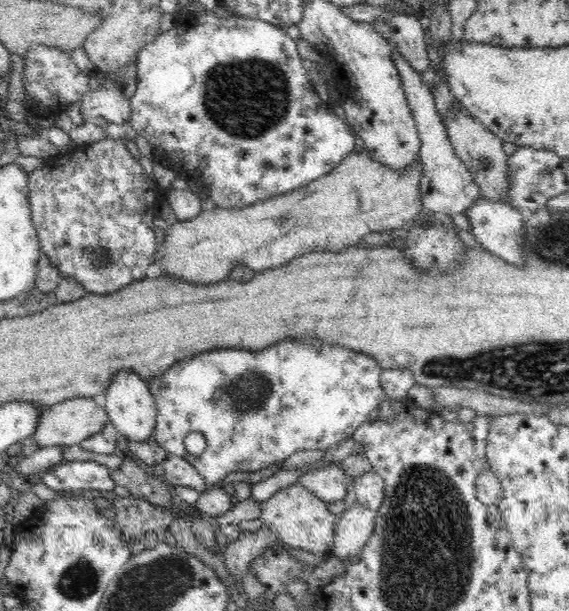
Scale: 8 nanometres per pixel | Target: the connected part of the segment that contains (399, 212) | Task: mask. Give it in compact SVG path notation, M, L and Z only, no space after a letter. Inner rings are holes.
M368 149L353 151L328 175L307 183L289 194L274 196L264 202L253 203L242 208L216 207L200 212L200 215L188 221L176 221L165 230L163 244L157 243L162 273L174 278L184 278L196 284L213 284L226 279L234 269L242 269L242 265L250 267L254 272L275 268L291 259L310 251L342 251L352 247L364 235L401 228L407 222L418 217L422 207L420 192L420 175L422 161L418 159L414 165L403 170L378 164ZM295 217L298 226L285 232L280 229L280 221Z

